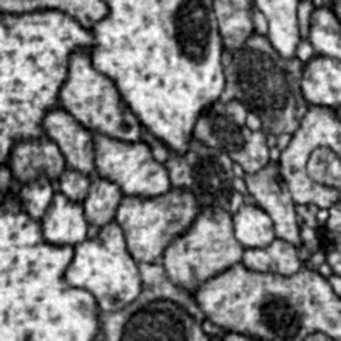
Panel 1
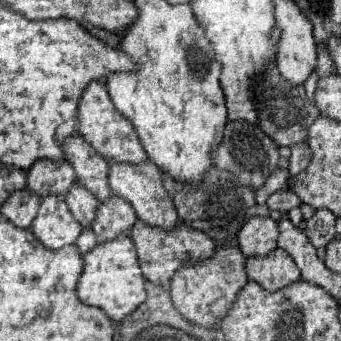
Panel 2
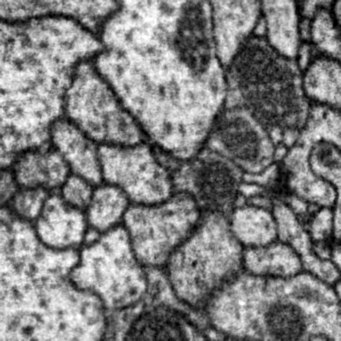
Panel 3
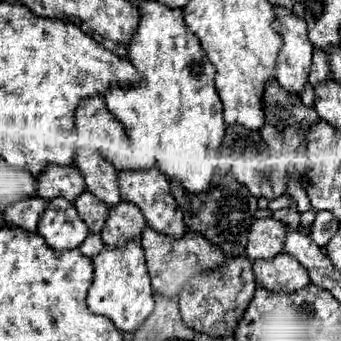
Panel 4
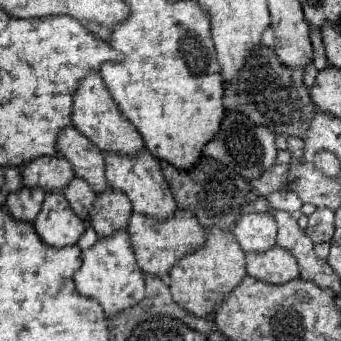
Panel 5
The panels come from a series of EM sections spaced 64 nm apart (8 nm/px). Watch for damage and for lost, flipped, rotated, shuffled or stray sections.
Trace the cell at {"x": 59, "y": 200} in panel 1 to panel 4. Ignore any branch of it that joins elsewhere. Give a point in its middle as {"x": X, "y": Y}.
{"x": 62, "y": 226}

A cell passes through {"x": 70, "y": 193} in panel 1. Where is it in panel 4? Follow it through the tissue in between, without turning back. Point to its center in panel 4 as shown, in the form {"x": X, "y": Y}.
{"x": 93, "y": 210}

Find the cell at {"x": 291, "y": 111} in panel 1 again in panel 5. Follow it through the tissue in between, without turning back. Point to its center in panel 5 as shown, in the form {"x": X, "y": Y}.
{"x": 273, "y": 95}

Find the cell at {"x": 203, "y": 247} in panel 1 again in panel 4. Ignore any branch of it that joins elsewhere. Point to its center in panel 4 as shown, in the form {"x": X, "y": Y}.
{"x": 213, "y": 302}

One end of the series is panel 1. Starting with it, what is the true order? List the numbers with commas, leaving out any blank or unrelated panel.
1, 3, 5, 2, 4

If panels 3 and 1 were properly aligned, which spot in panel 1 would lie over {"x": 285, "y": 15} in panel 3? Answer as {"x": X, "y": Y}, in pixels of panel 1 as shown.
{"x": 290, "y": 23}

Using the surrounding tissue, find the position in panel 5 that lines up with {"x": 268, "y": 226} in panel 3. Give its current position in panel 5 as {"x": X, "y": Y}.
{"x": 267, "y": 227}

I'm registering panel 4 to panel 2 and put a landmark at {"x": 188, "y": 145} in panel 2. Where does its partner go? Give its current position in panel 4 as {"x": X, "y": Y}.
{"x": 184, "y": 144}

